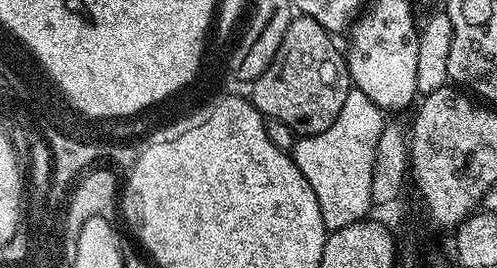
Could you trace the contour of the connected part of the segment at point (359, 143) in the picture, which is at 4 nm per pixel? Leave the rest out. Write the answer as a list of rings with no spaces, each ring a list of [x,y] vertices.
[[[351,90],[339,118],[331,126],[327,126],[327,130],[314,136],[301,136],[298,139],[298,144],[291,148],[293,161],[299,166],[299,170],[305,175],[307,182],[313,187],[319,198],[319,206],[326,229],[336,230],[343,226],[349,226],[354,224],[356,220],[366,219],[370,215],[369,208],[374,207],[373,167],[377,157],[377,147],[387,129],[385,116],[386,113],[383,109],[367,94]]]

